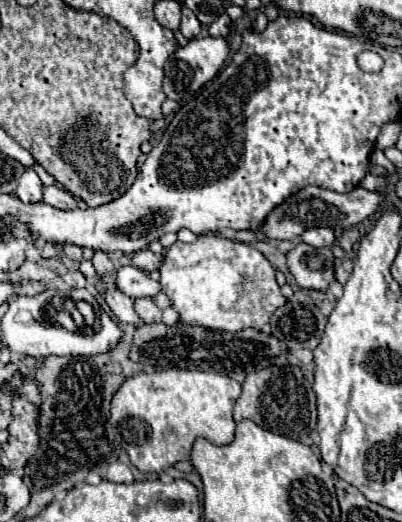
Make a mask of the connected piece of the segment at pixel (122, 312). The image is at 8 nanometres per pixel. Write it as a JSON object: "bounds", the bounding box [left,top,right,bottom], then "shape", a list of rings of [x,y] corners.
{"bounds":[106,288,140,326],"shape":[[[110,288],[106,292],[106,302],[110,306],[110,310],[116,314],[116,318],[124,324],[132,324],[132,326],[138,326],[140,324],[140,316],[136,314],[134,310],[134,302],[132,298],[128,298],[126,294],[122,294],[120,290],[116,288]]]}

